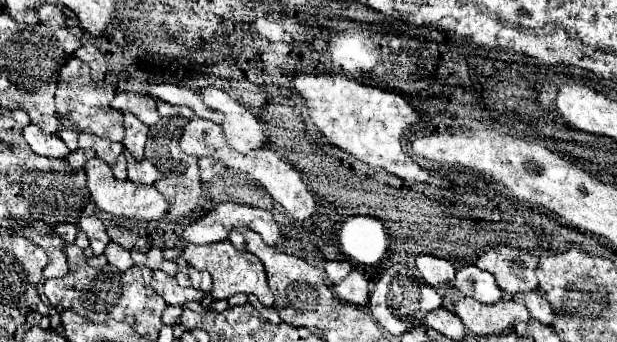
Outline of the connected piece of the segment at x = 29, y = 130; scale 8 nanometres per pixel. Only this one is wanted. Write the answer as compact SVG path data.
M26 125L22 131L26 143L30 145L30 149L40 155L40 157L66 157L70 153L70 149L64 145L64 141L58 135L46 135L40 129L36 129L36 125Z

